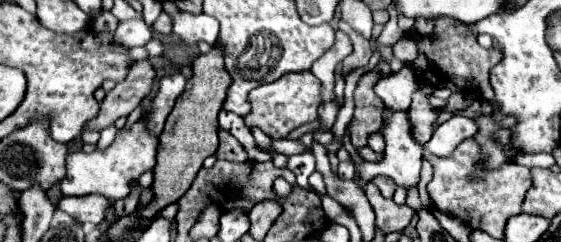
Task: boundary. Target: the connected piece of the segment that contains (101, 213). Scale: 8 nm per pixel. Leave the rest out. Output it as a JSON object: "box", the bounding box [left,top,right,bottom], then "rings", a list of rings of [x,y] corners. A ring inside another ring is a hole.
{"box":[59,194,113,224],"rings":[[[87,194],[87,196],[65,196],[59,202],[59,208],[63,212],[67,212],[69,216],[73,216],[75,220],[79,220],[81,224],[91,222],[91,224],[99,224],[105,216],[107,210],[111,208],[113,200],[105,198],[105,196],[97,196],[97,194]]]}

